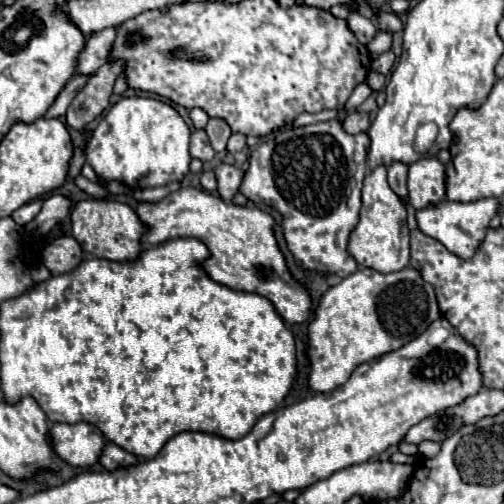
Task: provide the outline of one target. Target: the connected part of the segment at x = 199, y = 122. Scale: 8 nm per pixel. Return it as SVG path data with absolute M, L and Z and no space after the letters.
M191 108L189 110L189 116L191 116L195 128L205 128L205 124L209 120L209 116L207 116L207 112L203 108Z

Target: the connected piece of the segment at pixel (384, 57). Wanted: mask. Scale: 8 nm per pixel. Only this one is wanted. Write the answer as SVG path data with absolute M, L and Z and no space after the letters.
M389 50L389 52L385 52L385 54L381 54L381 56L377 56L377 58L373 60L371 70L373 70L373 72L379 72L379 74L383 74L383 76L387 76L387 74L391 72L393 64L395 64L395 54Z

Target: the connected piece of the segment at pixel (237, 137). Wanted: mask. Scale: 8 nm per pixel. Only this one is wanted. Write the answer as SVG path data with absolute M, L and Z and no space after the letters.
M239 132L231 134L231 138L227 142L227 152L235 154L235 152L241 152L243 148L245 148L245 134L239 134Z

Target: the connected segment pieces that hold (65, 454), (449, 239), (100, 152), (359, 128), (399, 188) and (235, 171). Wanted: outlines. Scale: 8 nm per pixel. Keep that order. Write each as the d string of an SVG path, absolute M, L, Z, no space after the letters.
M87 422L53 424L49 428L49 442L53 452L71 466L93 466L105 446L105 438L97 426Z
M483 198L477 202L469 202L469 204L443 200L433 206L425 206L425 208L417 210L415 218L417 218L417 226L423 234L439 240L449 252L453 252L461 258L471 258L475 254L475 250L479 248L479 244L483 242L489 220L498 212L501 212L501 206L499 206L497 198Z
M123 96L109 108L105 118L93 130L91 140L85 148L85 160L101 180L117 180L131 188L165 186L169 182L181 182L189 172L191 162L189 138L191 138L189 126L171 104L145 96Z
M349 112L343 120L341 126L345 128L345 132L349 134L359 134L359 132L367 132L369 128L369 116L365 112Z
M393 162L387 166L387 176L389 176L389 186L391 190L399 196L407 196L407 166L401 162Z
M217 164L215 166L215 176L217 176L217 192L223 200L231 200L233 194L239 190L241 182L243 182L243 170L239 170L237 166L231 166L231 164Z

